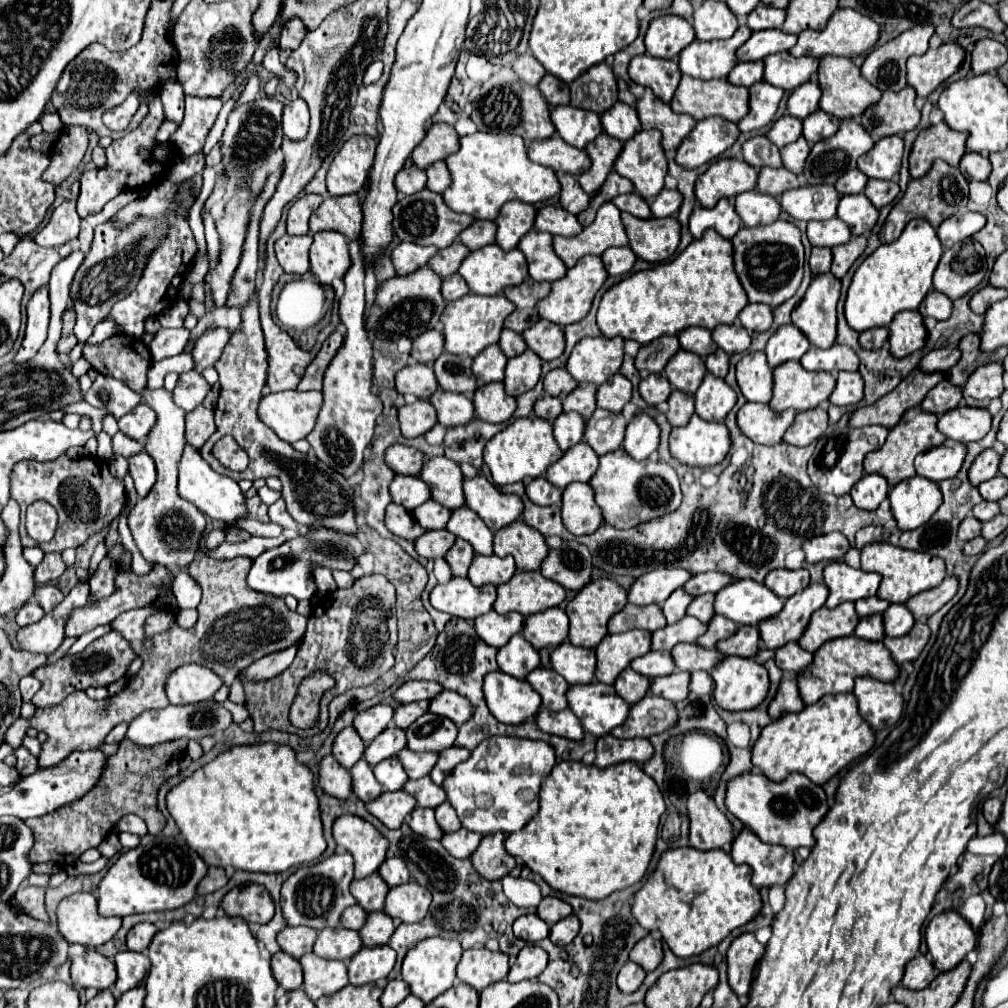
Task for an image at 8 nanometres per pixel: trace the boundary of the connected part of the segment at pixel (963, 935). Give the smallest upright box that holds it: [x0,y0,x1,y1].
[924,910,976,972]

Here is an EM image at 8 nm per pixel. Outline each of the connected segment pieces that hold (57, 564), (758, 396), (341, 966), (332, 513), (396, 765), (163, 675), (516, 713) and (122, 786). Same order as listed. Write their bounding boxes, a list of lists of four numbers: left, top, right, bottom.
[[34,554,66,584],[736,352,772,402],[300,952,348,1000],[212,294,356,532],[374,758,408,792],[6,556,306,766],[484,670,542,726],[24,738,188,866]]

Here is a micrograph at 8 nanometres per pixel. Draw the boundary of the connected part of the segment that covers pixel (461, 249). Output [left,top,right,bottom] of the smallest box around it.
[428,240,470,278]

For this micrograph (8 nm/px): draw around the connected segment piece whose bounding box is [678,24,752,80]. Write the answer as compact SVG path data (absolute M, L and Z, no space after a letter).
M742 24L728 40L710 40L710 42L694 40L692 46L678 56L682 74L688 74L692 78L702 78L702 80L726 78L730 70L738 64L736 50L750 36L752 30L746 24Z

